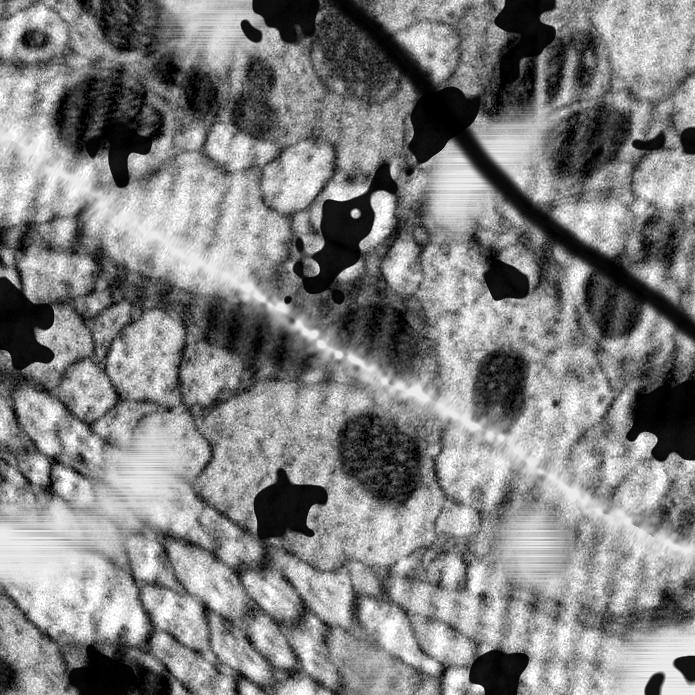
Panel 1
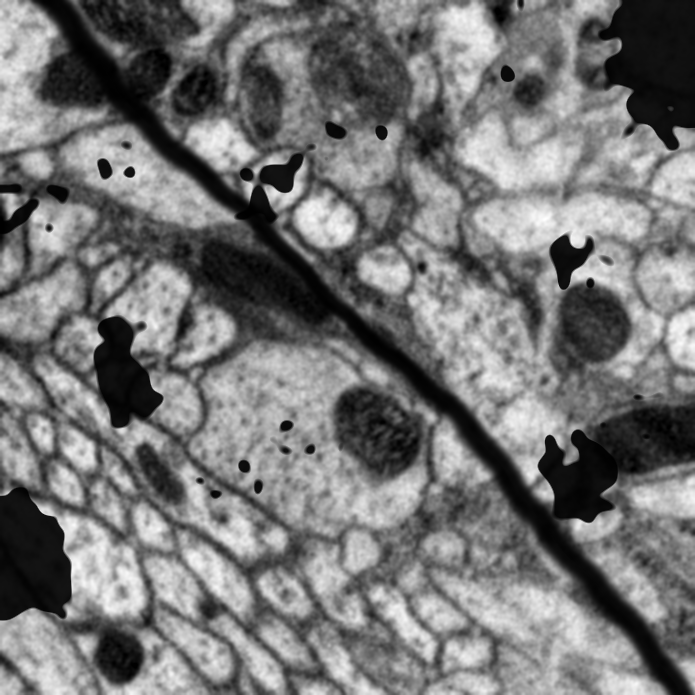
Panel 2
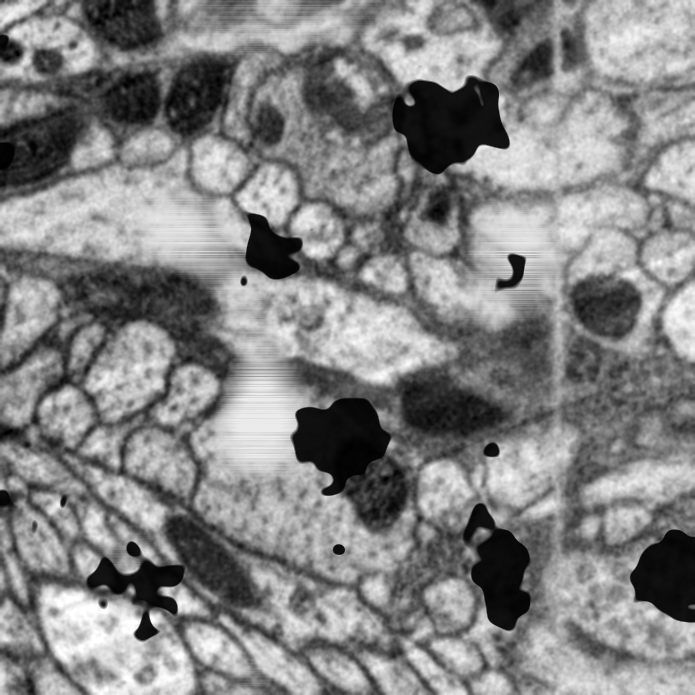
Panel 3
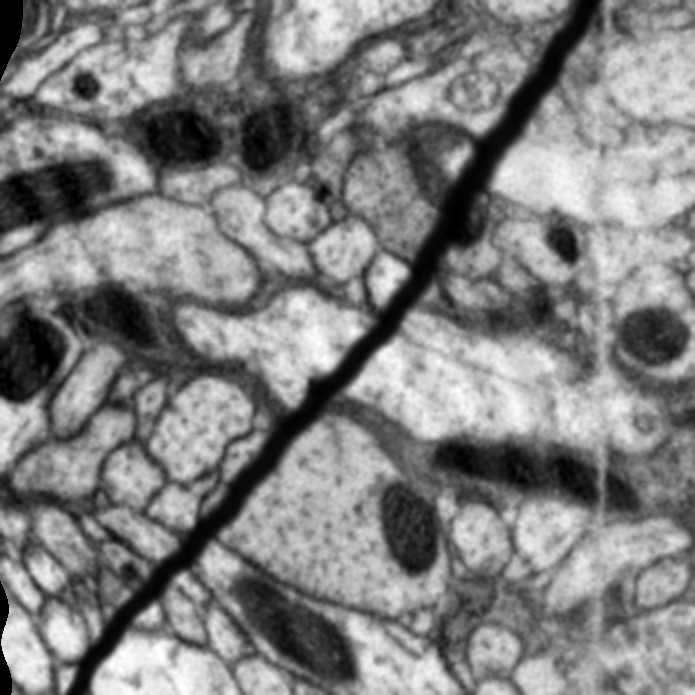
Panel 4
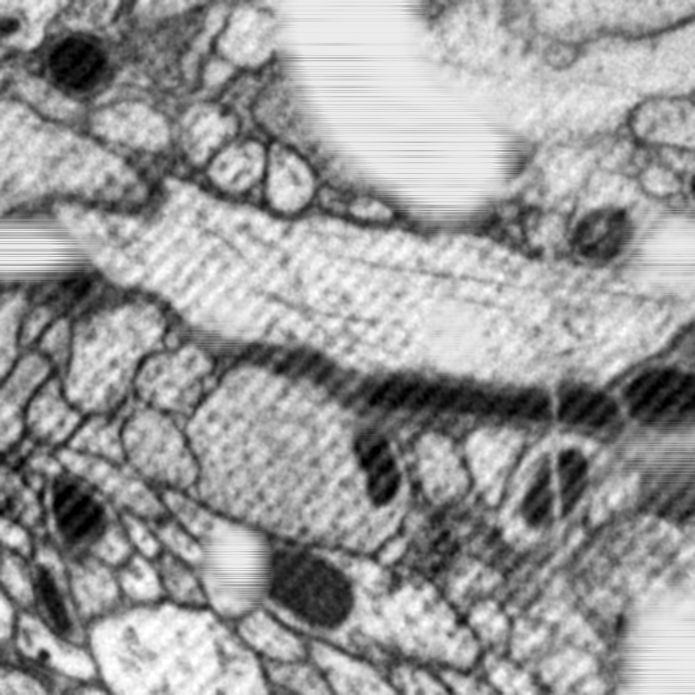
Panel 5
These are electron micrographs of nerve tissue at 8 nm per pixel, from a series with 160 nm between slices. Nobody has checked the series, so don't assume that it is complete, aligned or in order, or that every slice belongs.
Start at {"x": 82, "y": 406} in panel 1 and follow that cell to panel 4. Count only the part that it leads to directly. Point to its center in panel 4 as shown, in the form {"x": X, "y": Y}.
{"x": 130, "y": 478}

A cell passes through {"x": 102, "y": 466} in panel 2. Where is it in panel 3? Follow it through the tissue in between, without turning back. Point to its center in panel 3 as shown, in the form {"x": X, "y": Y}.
{"x": 126, "y": 535}

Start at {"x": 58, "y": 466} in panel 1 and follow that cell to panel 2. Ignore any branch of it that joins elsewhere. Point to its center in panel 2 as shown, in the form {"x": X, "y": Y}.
{"x": 80, "y": 451}

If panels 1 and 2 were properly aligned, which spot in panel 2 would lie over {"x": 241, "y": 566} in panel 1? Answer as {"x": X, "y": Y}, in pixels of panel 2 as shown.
{"x": 224, "y": 523}

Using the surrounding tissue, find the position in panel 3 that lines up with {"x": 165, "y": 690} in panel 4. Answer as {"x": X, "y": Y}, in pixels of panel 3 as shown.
{"x": 139, "y": 674}

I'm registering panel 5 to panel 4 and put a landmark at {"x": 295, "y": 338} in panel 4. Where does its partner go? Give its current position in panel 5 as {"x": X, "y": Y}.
{"x": 206, "y": 247}

